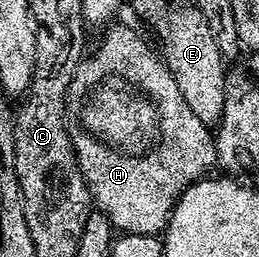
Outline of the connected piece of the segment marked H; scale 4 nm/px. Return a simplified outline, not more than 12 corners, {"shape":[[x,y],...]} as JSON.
{"shape":[[91,49],[68,133],[95,207],[160,234],[217,163],[182,90]]}

